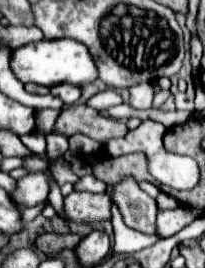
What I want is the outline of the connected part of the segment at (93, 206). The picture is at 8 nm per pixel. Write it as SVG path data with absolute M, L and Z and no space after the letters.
M73 191L65 197L65 221L69 223L99 223L111 221L111 197L107 193L81 193Z

